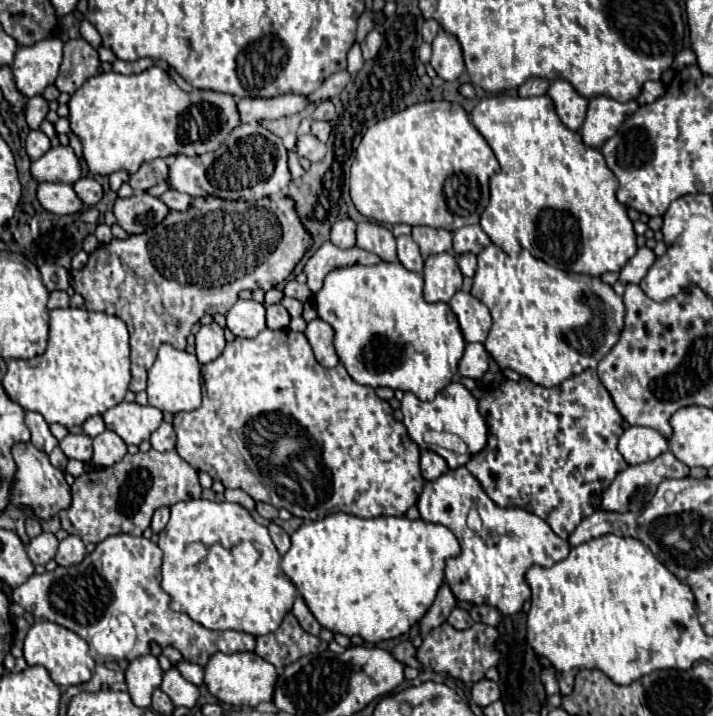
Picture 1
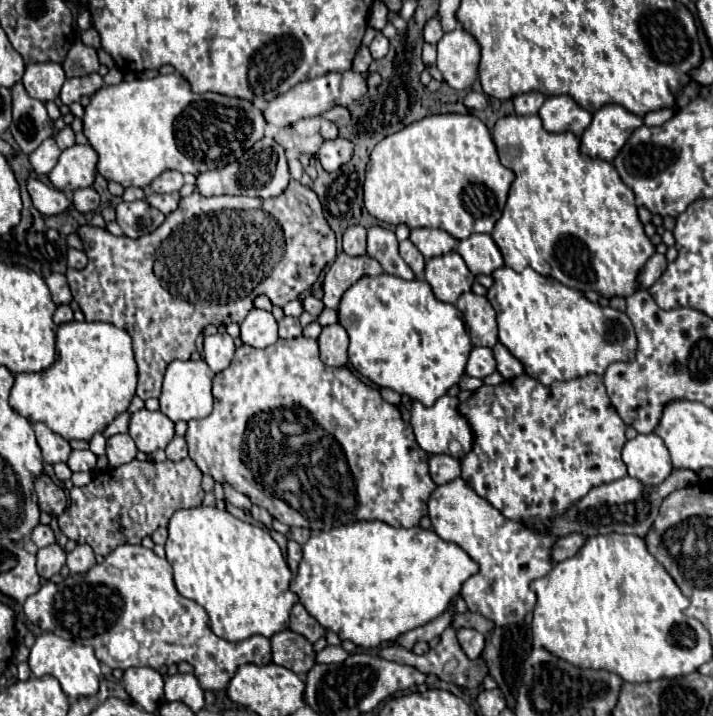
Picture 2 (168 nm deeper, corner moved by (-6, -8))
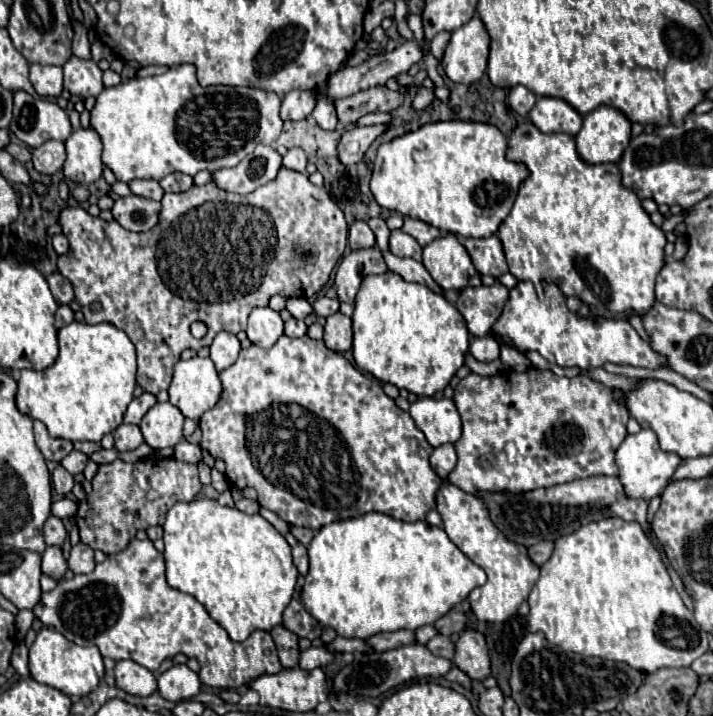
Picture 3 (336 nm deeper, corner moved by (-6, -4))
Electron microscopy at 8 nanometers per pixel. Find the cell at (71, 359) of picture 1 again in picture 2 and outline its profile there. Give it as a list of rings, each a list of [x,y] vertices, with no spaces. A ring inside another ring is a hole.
[[[63,323],[57,329],[57,361],[41,373],[19,373],[15,375],[15,385],[11,389],[9,405],[23,415],[25,419],[45,423],[53,433],[61,435],[67,441],[81,439],[89,441],[95,433],[103,429],[123,411],[129,409],[131,397],[137,387],[137,363],[133,359],[131,337],[125,329],[119,329],[111,323]]]

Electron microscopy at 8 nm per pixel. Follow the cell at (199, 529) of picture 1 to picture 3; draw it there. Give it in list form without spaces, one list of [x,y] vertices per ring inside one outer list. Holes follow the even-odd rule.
[[[195,499],[189,503],[175,503],[165,519],[165,563],[167,583],[187,595],[193,595],[205,605],[207,613],[227,631],[233,641],[245,641],[253,631],[281,625],[283,611],[295,593],[297,569],[291,561],[291,547],[285,537],[261,515],[247,515],[239,509],[223,507],[215,499]]]

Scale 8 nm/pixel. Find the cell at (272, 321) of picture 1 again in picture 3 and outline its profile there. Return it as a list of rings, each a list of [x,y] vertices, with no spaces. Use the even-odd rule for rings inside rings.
[[[291,317],[289,321],[285,321],[285,335],[287,337],[303,337],[307,333],[307,325],[301,319]]]

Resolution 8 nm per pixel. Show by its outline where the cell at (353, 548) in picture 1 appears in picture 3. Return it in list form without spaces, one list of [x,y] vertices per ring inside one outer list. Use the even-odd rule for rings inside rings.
[[[365,513],[357,519],[329,523],[313,537],[309,545],[309,573],[305,575],[299,601],[321,625],[335,629],[337,635],[369,639],[383,631],[415,631],[417,627],[433,625],[485,581],[485,571],[459,551],[441,527],[425,521],[403,523],[383,513]]]

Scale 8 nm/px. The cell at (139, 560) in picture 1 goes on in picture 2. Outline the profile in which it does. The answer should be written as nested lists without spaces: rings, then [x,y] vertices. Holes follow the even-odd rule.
[[[119,545],[91,571],[83,575],[69,575],[63,583],[49,581],[25,601],[23,613],[43,631],[71,639],[77,645],[91,645],[97,659],[109,667],[109,637],[121,631],[121,627],[131,629],[139,641],[139,653],[135,655],[135,661],[127,661],[125,667],[143,665],[159,669],[161,665],[187,661],[195,667],[195,677],[199,679],[201,687],[211,691],[225,689],[239,665],[271,663],[271,645],[263,635],[249,637],[239,645],[215,637],[207,621],[207,611],[201,605],[195,605],[195,601],[181,597],[175,589],[167,559],[157,557],[143,545]],[[173,647],[179,647],[181,651],[173,651]]]

